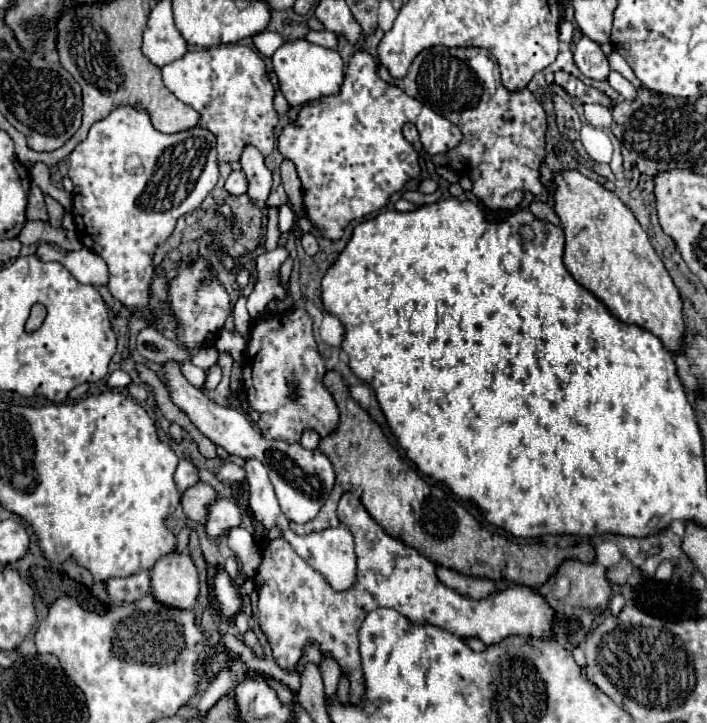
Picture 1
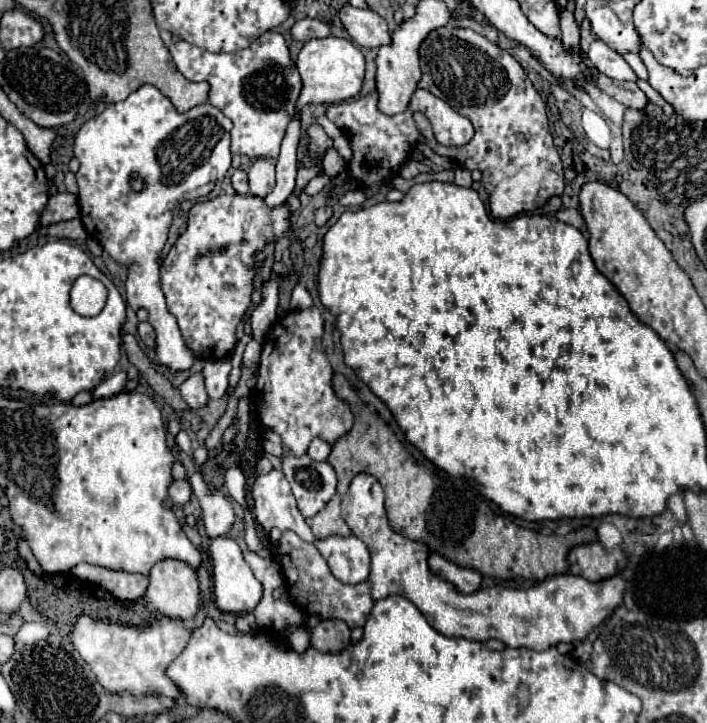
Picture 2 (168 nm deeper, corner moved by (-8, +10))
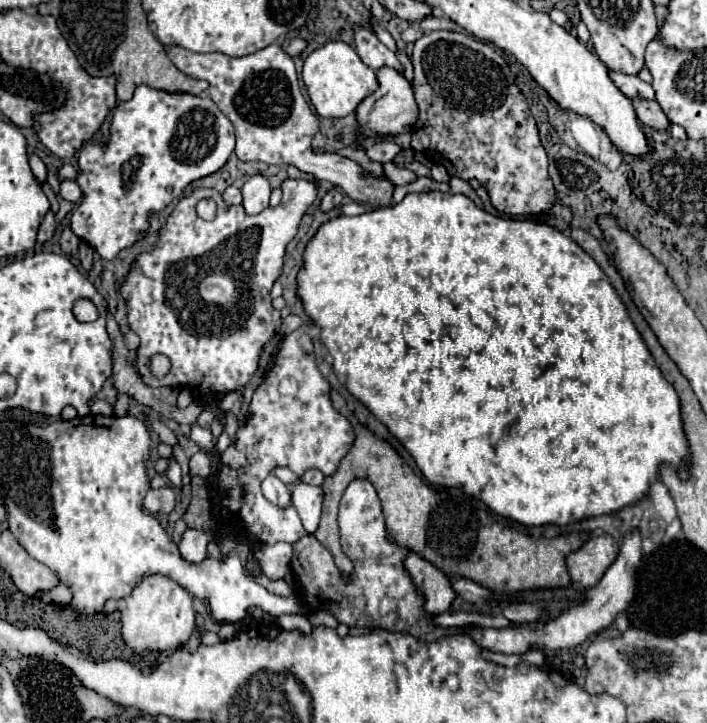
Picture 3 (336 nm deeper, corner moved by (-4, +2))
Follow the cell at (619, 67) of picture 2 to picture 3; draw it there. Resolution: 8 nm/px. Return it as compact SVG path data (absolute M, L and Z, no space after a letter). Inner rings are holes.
M608 70L612 82L616 84L616 88L620 92L624 92L630 98L648 98L654 100L654 90L650 84L642 82L638 76L630 76L630 74L620 74L616 70Z

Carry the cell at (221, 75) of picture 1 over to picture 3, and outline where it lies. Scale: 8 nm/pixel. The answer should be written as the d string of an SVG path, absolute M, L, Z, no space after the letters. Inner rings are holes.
M278 42L242 58L230 58L220 52L196 54L186 48L172 46L168 50L168 58L180 72L210 84L208 96L234 124L238 160L296 166L300 172L310 174L316 180L328 180L332 186L340 186L356 202L380 206L390 204L394 186L388 180L366 176L356 162L338 154L318 156L312 150L310 142L318 130L318 118L312 114L300 92L292 56L288 56Z

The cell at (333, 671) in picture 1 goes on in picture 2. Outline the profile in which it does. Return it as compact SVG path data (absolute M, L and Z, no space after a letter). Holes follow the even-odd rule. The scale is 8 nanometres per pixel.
M322 620L308 632L310 644L320 652L340 652L350 644L350 628L342 620Z

